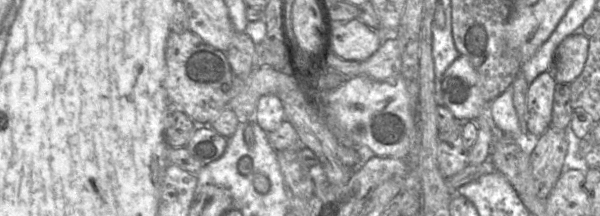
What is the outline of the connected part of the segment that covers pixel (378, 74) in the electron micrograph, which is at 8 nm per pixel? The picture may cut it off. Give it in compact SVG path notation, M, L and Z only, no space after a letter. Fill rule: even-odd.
M383 39L377 51L361 62L361 75L378 81L392 80L400 75L401 66L401 49L398 39Z

